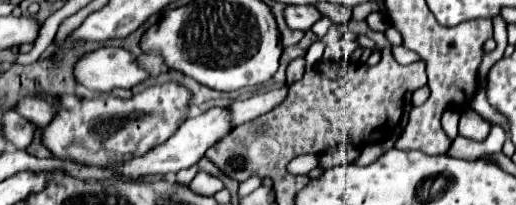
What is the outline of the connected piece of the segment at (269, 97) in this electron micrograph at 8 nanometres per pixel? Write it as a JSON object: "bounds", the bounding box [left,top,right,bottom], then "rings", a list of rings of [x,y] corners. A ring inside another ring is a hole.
{"bounds":[229,86,287,128],"rings":[[[287,86],[281,88],[281,90],[271,90],[271,92],[265,92],[265,94],[257,94],[249,100],[235,100],[229,106],[231,128],[241,126],[243,122],[249,122],[253,118],[259,118],[259,114],[265,114],[267,110],[271,110],[271,106],[279,104],[285,96],[287,96]]]}

